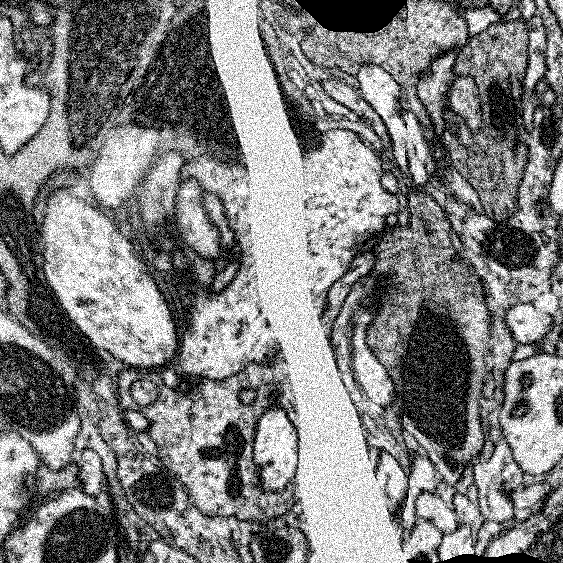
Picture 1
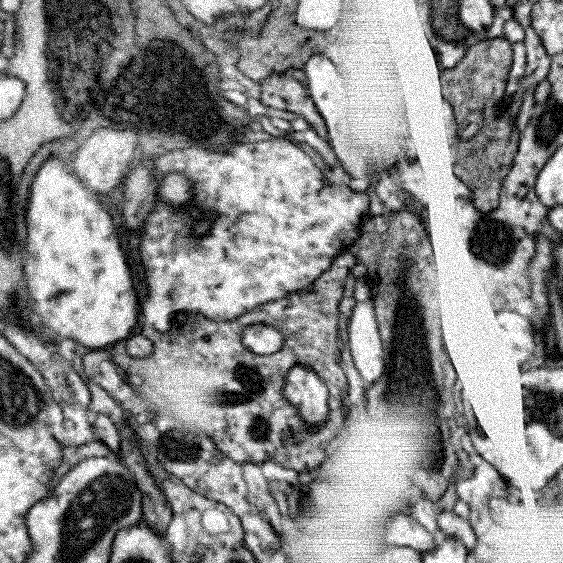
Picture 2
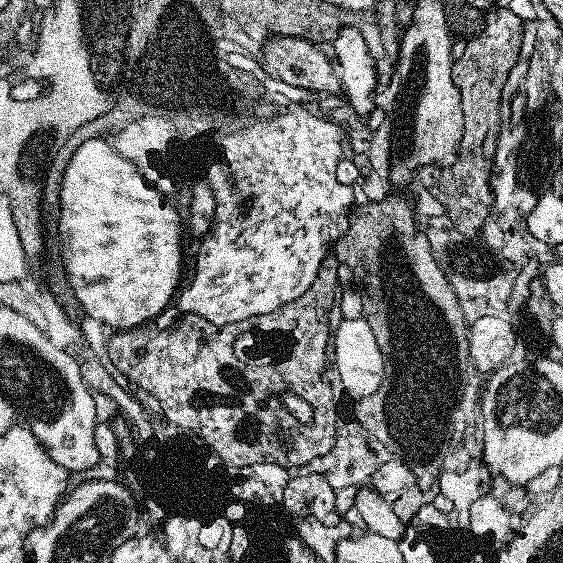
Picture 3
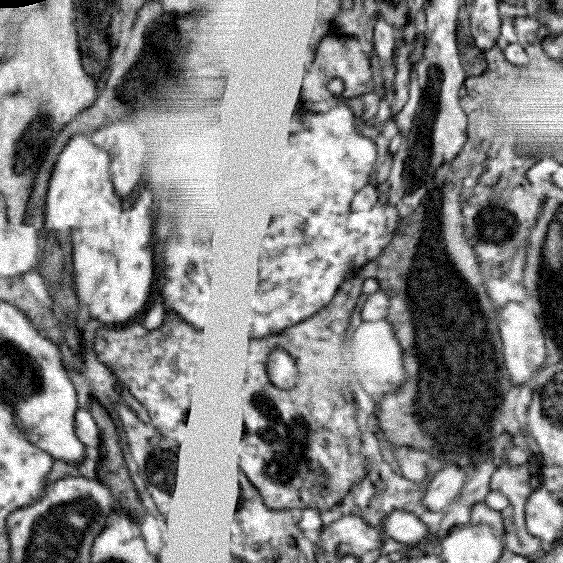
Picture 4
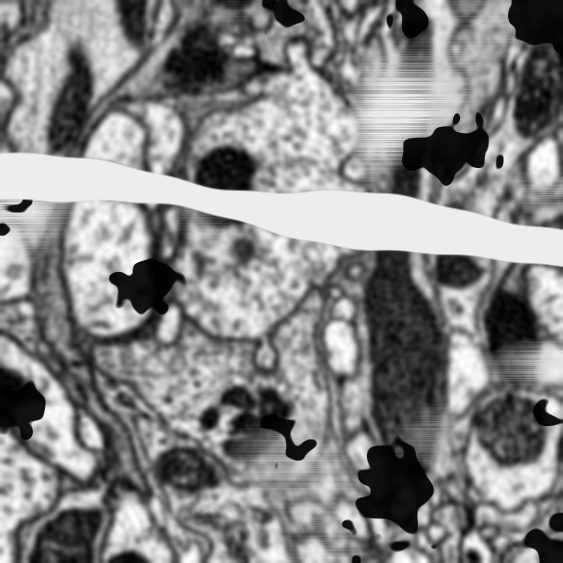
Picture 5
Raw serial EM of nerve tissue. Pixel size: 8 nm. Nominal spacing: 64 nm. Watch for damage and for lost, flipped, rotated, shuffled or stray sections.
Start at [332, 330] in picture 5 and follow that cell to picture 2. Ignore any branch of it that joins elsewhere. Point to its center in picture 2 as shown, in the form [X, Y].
[367, 347]

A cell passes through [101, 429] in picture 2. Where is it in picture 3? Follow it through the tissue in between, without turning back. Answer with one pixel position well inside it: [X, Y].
[106, 441]

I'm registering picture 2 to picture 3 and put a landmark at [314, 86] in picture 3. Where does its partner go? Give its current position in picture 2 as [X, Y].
[290, 107]

